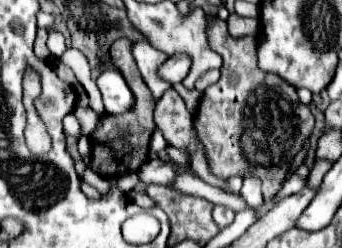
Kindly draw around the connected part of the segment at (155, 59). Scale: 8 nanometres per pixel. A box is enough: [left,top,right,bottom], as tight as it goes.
[131,42,171,100]

